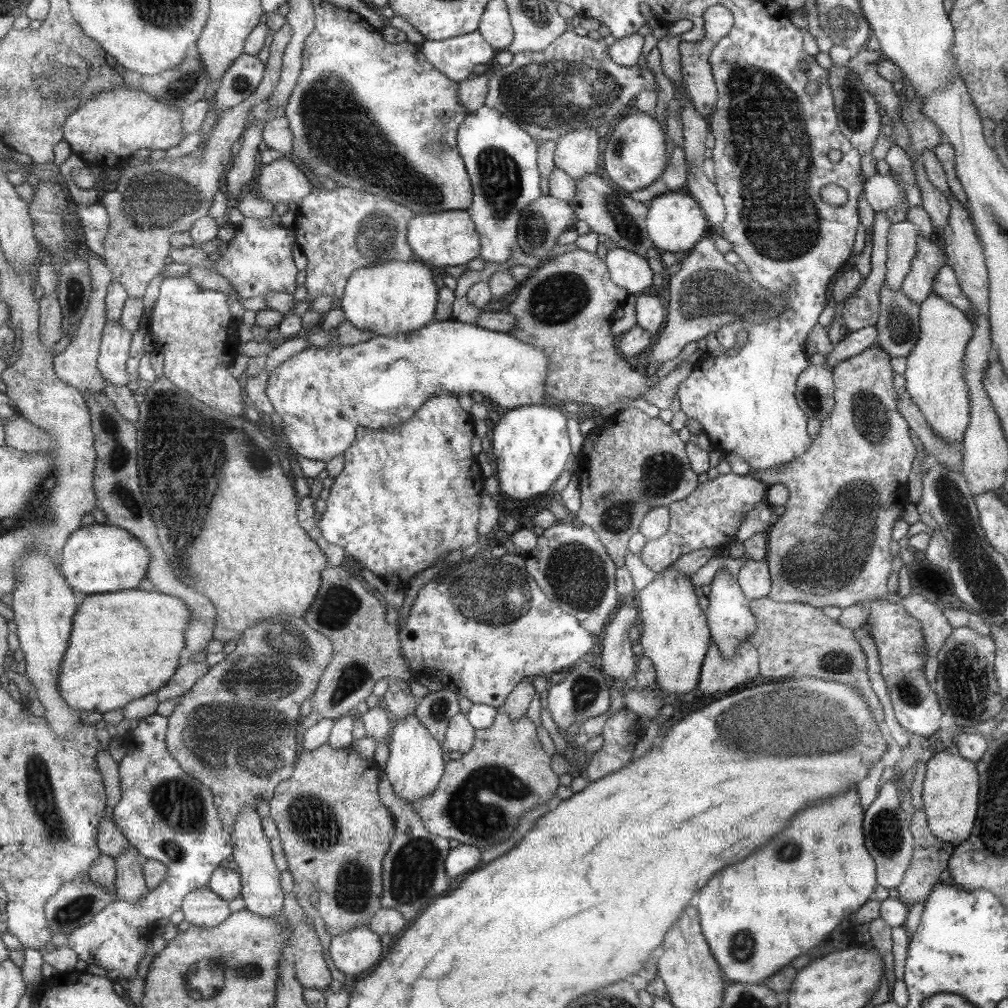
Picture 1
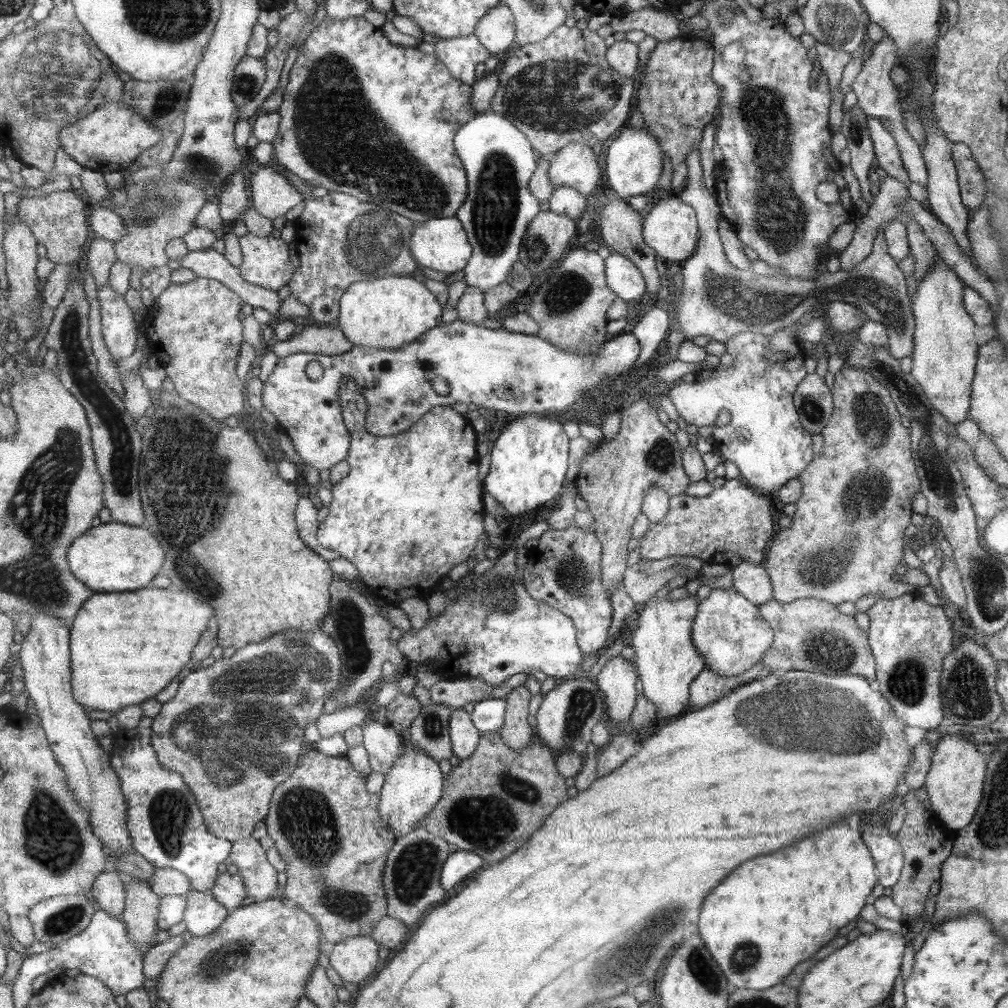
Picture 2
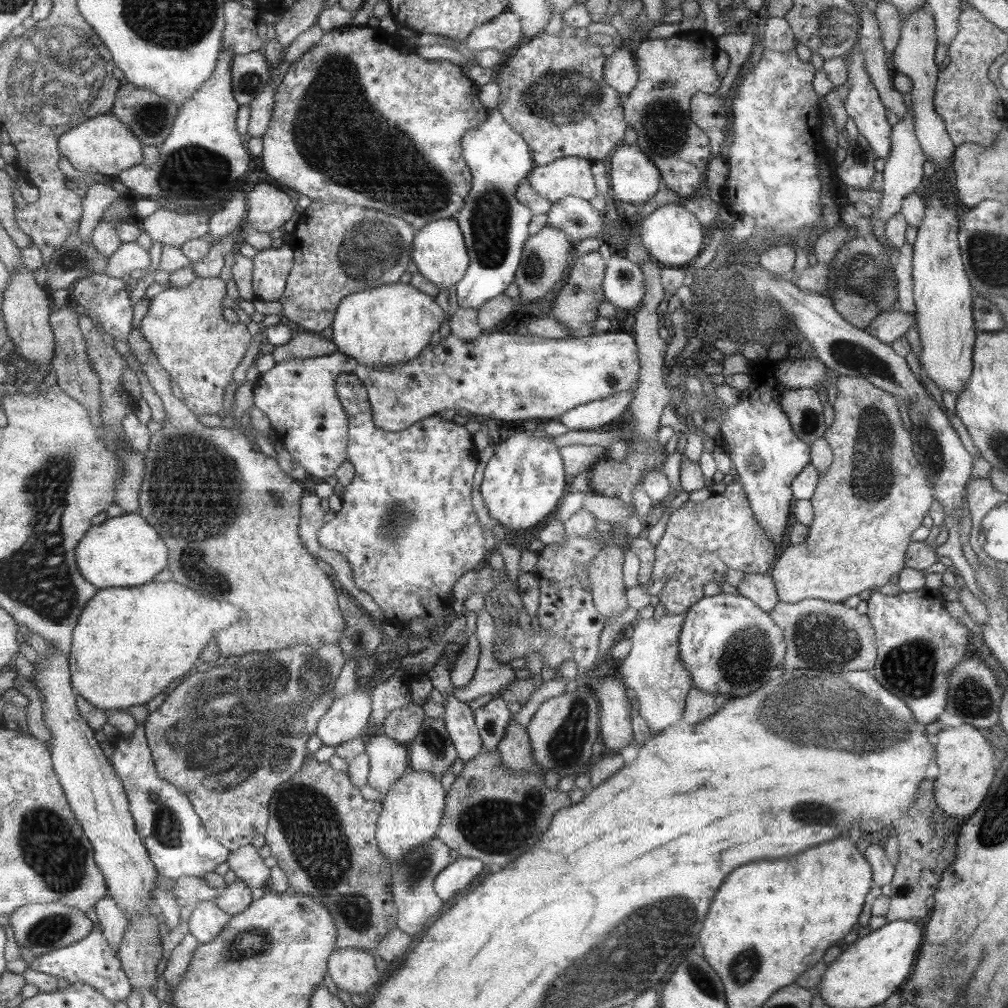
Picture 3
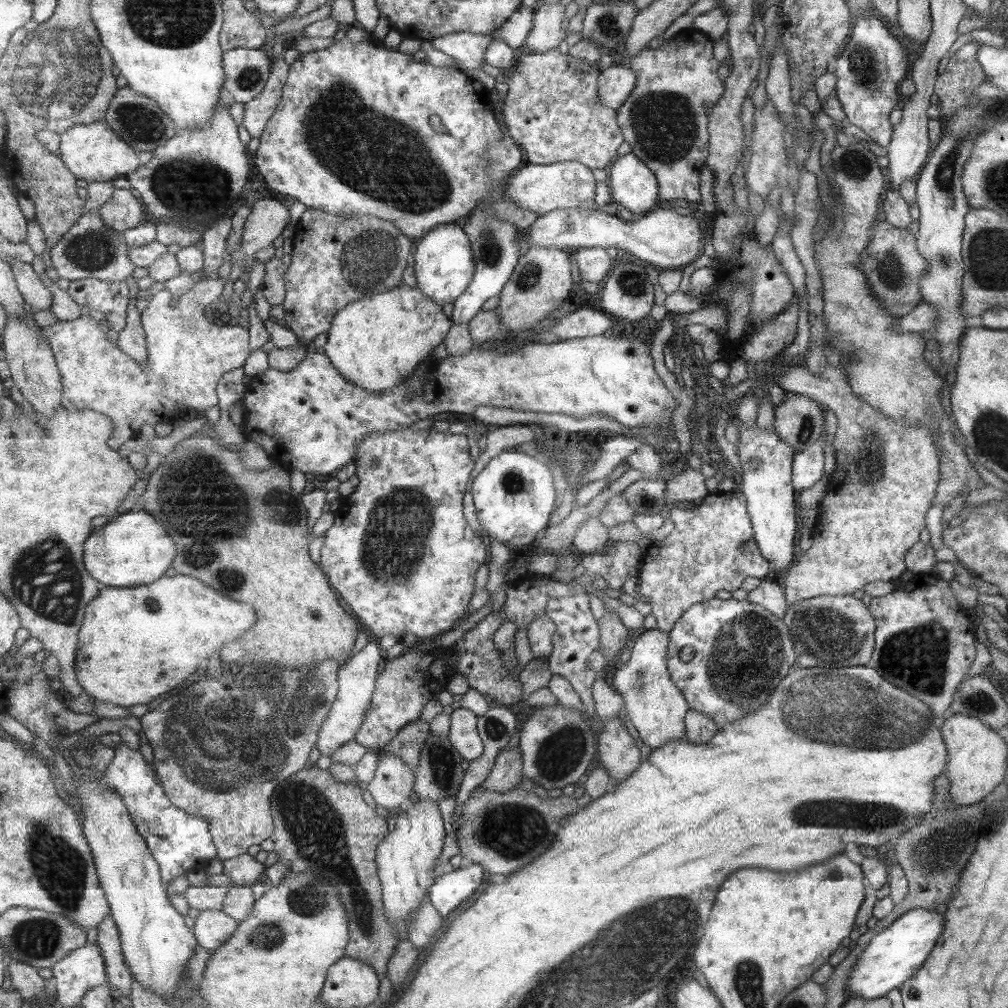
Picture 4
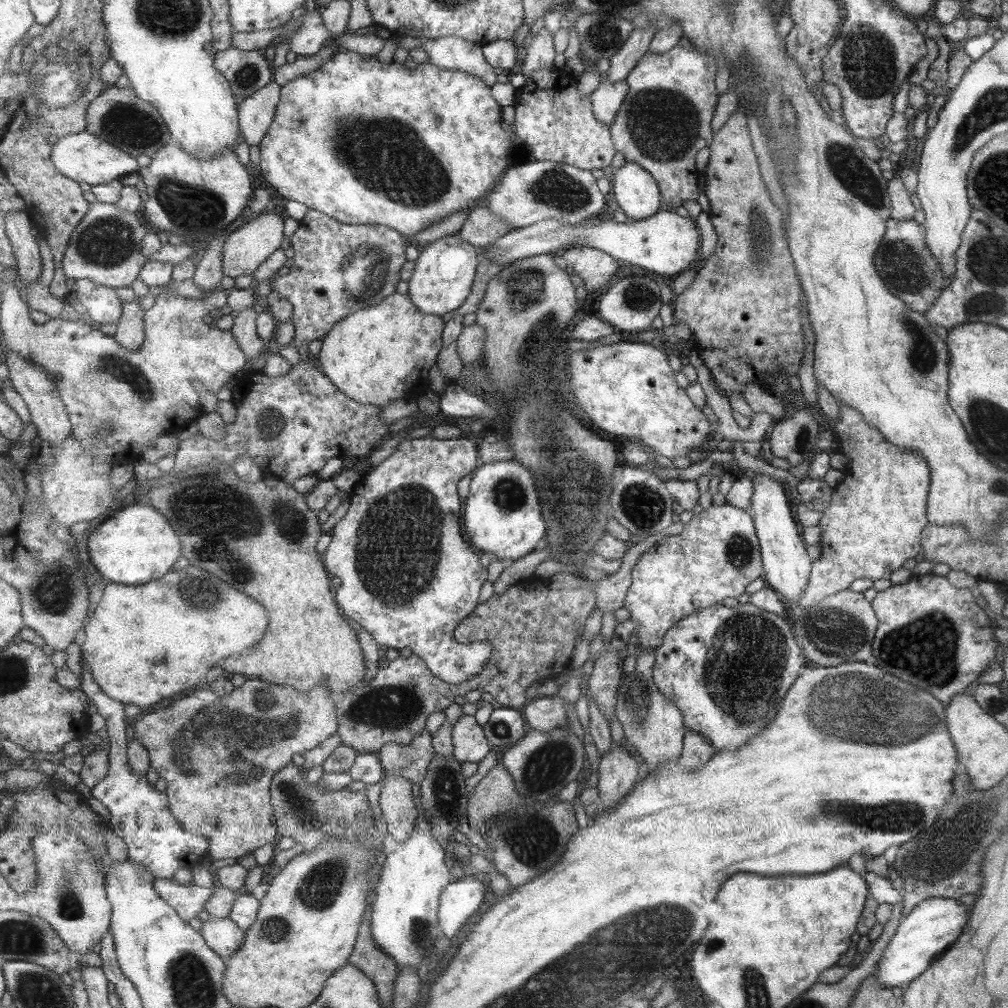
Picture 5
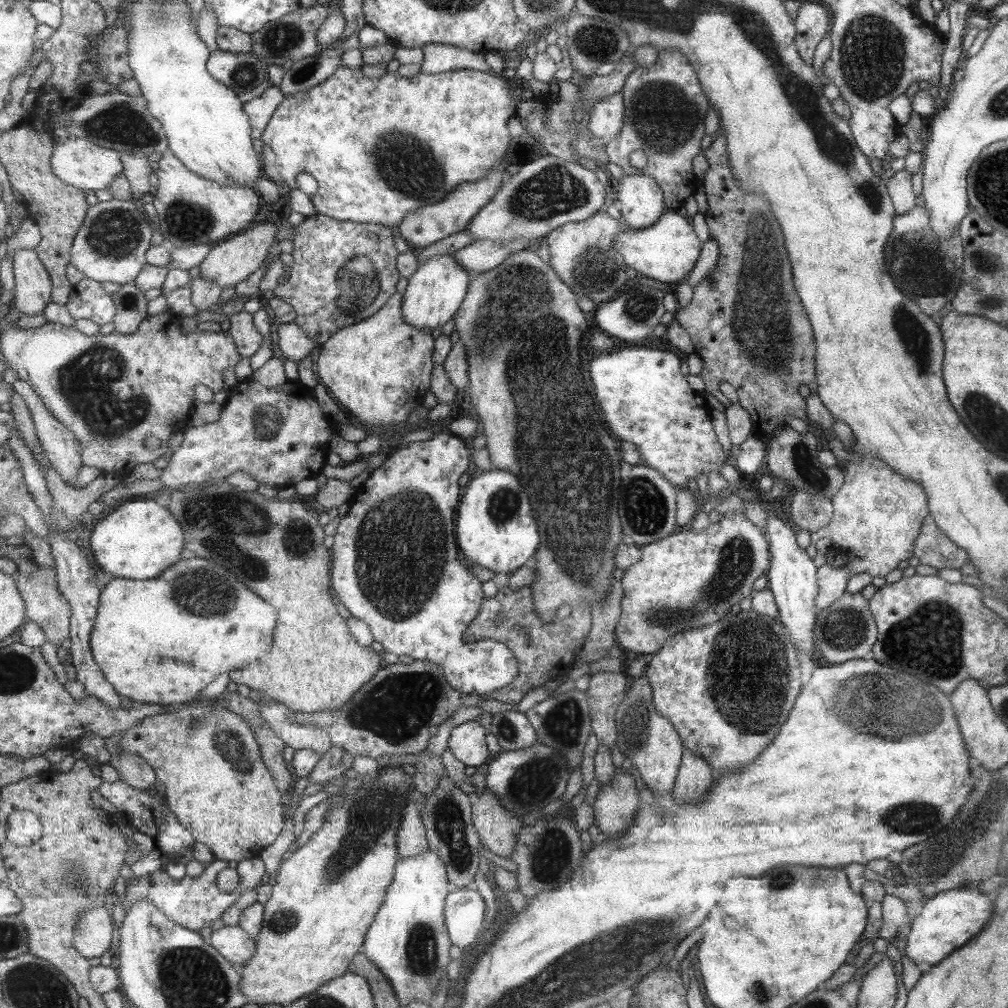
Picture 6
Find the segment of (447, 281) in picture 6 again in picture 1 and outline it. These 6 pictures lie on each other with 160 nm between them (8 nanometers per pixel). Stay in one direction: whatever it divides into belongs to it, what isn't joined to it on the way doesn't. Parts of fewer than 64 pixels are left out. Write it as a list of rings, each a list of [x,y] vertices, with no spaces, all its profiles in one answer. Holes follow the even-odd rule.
[[[465,210],[417,214],[408,228],[408,241],[416,258],[438,272],[449,266],[463,266],[481,254],[481,237],[472,216]]]

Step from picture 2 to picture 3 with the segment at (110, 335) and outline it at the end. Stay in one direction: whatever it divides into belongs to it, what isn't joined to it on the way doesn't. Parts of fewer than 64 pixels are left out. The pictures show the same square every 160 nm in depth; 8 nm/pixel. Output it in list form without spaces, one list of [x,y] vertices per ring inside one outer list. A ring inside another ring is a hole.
[[[107,273],[92,275],[79,280],[70,289],[70,299],[85,313],[90,313],[102,331],[112,335],[116,340],[128,342],[133,334],[133,305],[131,306],[130,289],[125,279],[113,278]]]

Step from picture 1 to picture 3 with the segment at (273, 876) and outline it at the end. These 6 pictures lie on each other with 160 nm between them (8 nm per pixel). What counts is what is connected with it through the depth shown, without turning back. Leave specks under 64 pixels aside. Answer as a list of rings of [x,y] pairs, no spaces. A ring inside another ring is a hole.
[[[248,844],[232,852],[228,864],[238,880],[246,882],[253,890],[269,888],[271,868],[265,866],[265,860],[259,856],[259,849]]]

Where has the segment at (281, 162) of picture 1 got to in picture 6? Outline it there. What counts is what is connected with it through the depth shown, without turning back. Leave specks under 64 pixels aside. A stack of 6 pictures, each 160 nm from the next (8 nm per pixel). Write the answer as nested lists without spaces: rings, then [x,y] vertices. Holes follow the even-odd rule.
[[[263,223],[241,234],[233,235],[227,241],[220,242],[203,262],[200,275],[217,283],[223,290],[230,286],[236,288],[265,266],[265,262],[270,259],[273,246],[277,243],[276,236],[279,230],[272,223]]]

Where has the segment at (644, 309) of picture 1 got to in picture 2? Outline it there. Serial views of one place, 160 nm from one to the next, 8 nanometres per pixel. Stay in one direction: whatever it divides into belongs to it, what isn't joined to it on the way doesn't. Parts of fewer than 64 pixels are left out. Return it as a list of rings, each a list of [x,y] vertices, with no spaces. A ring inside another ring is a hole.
[[[651,306],[641,320],[635,324],[632,333],[639,341],[640,354],[633,361],[631,372],[637,372],[644,362],[648,362],[655,354],[655,348],[661,344],[669,328],[669,314]]]

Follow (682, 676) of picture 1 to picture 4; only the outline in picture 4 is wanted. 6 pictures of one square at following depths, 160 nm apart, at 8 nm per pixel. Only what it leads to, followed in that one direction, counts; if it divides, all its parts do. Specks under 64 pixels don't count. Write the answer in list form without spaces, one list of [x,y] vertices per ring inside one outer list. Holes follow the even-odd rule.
[[[656,628],[645,629],[634,642],[627,663],[621,665],[610,679],[610,686],[623,699],[631,726],[637,730],[643,745],[659,748],[683,737],[683,716],[689,711],[683,693],[667,671],[668,633]]]

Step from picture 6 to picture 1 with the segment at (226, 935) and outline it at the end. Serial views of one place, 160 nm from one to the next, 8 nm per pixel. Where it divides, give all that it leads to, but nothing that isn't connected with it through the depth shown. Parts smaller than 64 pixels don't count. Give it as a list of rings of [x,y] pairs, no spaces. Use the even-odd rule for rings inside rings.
[[[210,888],[190,892],[184,898],[181,910],[188,923],[207,928],[223,924],[232,915],[229,901]]]

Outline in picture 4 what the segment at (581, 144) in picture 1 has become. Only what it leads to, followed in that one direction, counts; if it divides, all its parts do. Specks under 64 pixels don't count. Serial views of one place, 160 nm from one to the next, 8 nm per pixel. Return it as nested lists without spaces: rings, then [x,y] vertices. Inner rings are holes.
[[[577,161],[555,164],[526,163],[507,180],[502,195],[510,198],[517,206],[522,206],[538,216],[565,208],[593,208],[595,180],[592,168]]]

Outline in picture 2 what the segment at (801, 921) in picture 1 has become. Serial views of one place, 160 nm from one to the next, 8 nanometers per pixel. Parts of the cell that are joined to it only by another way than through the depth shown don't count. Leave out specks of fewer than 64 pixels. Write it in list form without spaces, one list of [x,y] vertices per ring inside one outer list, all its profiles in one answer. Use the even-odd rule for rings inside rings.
[[[845,824],[813,832],[811,836],[781,848],[781,852],[757,856],[749,860],[749,864],[741,864],[733,876],[727,876],[717,888],[713,888],[713,894],[705,896],[697,935],[709,944],[706,948],[731,987],[763,990],[783,983],[795,964],[811,958],[813,952],[837,936],[839,928],[858,918],[871,888],[875,886],[873,860],[860,833],[849,830]]]

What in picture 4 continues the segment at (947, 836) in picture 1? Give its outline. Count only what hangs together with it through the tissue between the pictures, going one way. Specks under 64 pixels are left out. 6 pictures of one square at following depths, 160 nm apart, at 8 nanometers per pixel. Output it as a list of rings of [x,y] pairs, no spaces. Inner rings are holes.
[[[953,713],[941,719],[941,737],[948,747],[948,767],[944,773],[949,777],[949,793],[957,804],[973,804],[987,796],[1005,774],[1007,746],[995,730],[977,717],[963,713]]]

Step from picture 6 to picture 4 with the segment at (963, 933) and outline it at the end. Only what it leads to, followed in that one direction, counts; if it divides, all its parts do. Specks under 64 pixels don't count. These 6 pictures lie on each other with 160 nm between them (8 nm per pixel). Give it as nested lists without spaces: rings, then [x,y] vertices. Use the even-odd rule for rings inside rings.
[[[909,909],[893,924],[873,934],[848,978],[848,998],[877,999],[907,982],[921,968],[944,930],[944,917],[934,909]]]

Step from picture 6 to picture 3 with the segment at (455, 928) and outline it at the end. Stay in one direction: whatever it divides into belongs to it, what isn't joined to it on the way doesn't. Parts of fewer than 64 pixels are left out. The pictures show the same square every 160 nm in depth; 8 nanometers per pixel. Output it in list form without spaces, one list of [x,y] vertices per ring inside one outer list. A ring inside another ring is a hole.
[[[459,856],[454,864],[436,878],[434,887],[437,894],[444,902],[449,902],[485,870],[483,867],[484,863],[481,860]]]

